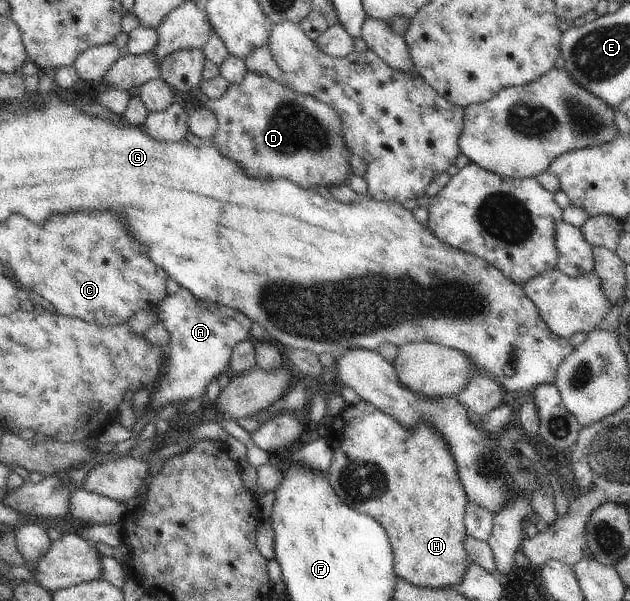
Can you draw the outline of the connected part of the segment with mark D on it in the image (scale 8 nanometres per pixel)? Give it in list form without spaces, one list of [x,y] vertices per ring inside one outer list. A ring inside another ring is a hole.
[[[247,70],[241,84],[230,83],[223,96],[218,99],[207,99],[205,107],[216,115],[216,120],[219,122],[216,135],[210,142],[223,156],[235,160],[235,163],[239,164],[251,178],[257,180],[285,178],[297,186],[312,189],[317,186],[347,185],[349,178],[354,176],[349,166],[352,154],[343,140],[339,114],[321,100],[293,92],[282,80],[273,80],[267,74],[257,74]]]

